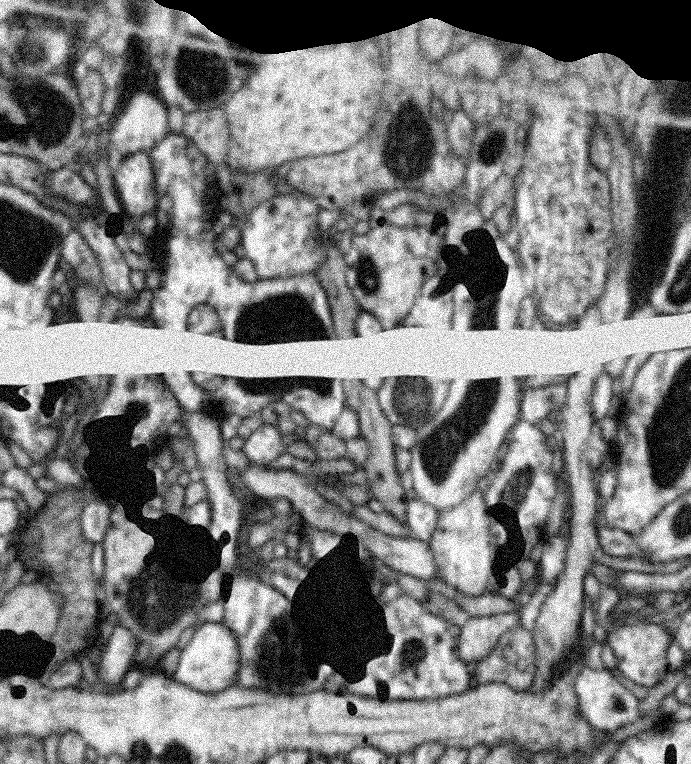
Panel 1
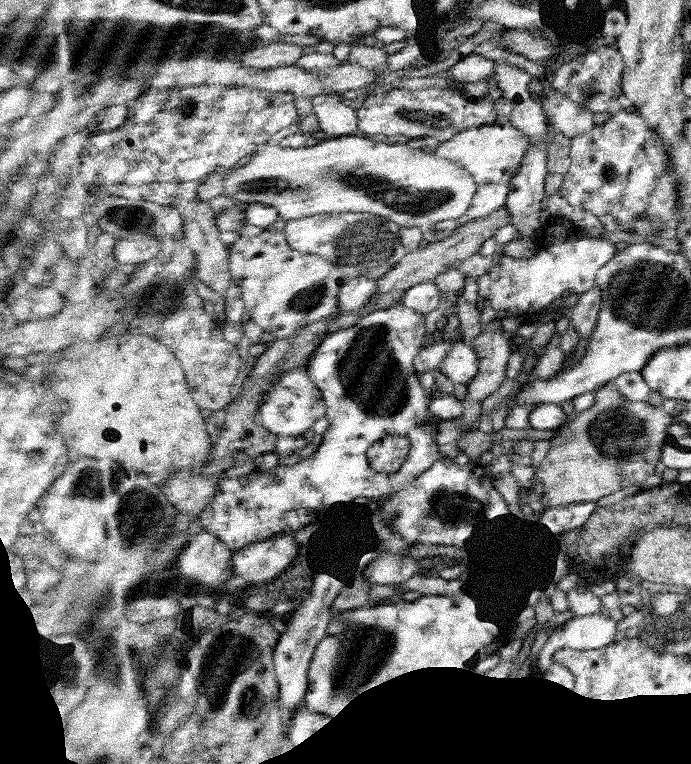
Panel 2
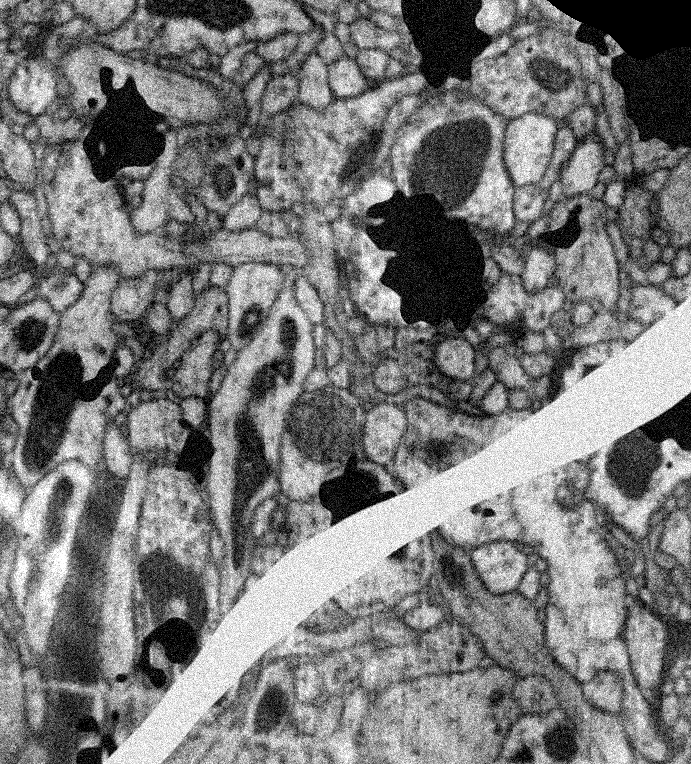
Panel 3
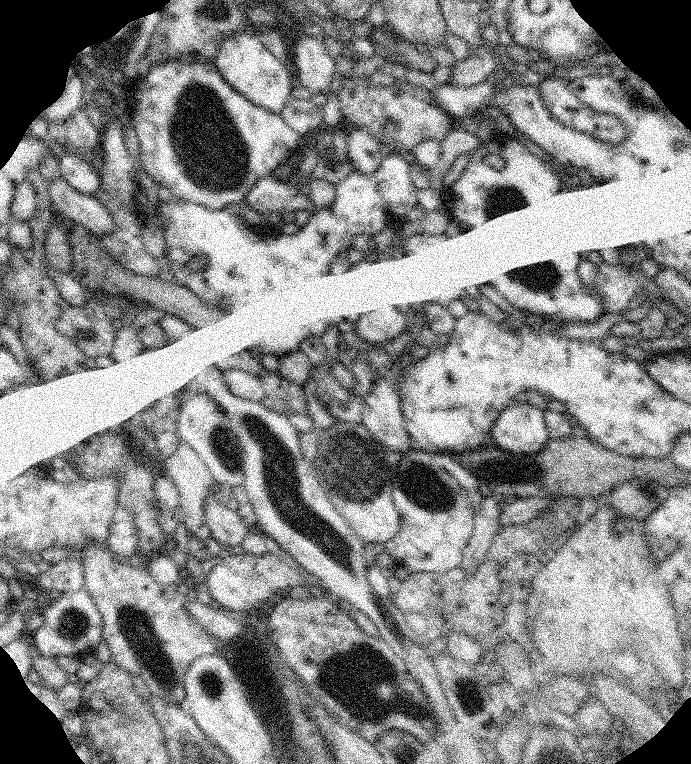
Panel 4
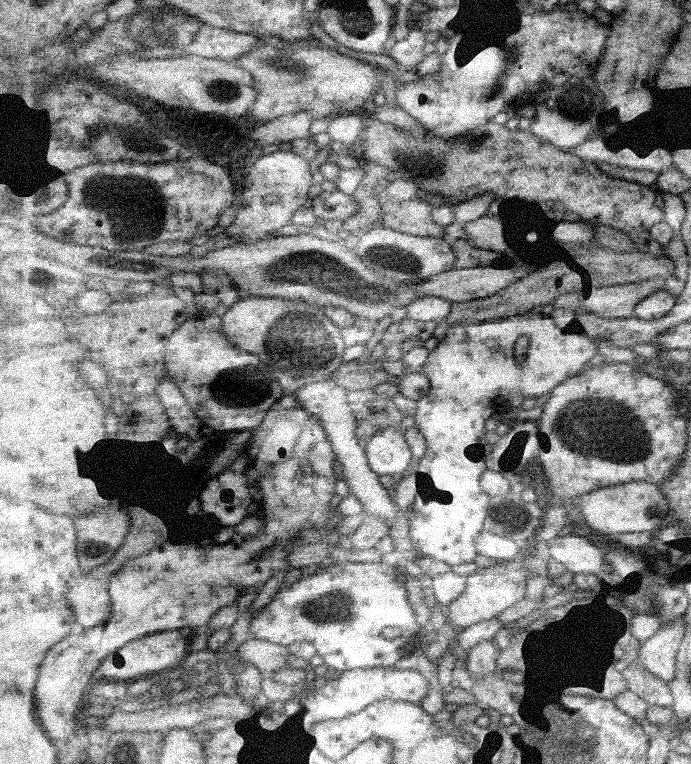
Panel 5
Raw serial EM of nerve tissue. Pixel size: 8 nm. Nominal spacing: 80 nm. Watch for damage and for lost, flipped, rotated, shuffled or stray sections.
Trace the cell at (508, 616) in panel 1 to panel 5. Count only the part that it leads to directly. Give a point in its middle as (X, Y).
(488, 233)

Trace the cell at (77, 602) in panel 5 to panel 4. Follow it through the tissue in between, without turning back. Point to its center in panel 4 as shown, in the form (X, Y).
(690, 450)

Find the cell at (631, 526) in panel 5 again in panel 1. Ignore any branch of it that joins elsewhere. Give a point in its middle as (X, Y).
(210, 663)

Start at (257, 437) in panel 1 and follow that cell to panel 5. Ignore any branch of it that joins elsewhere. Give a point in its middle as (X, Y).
(389, 453)

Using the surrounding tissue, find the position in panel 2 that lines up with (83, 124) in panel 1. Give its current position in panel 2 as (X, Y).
(228, 618)

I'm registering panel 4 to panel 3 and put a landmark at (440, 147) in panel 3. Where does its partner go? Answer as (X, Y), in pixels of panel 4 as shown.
(187, 141)

